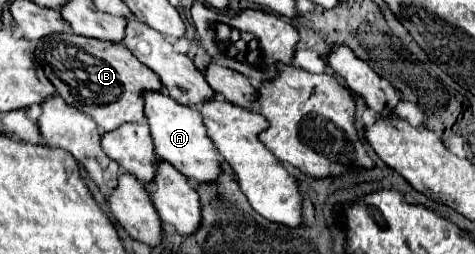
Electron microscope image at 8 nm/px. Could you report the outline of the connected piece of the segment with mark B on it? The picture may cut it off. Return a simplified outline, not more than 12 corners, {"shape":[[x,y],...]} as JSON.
{"shape":[[38,41],[58,95],[102,133],[144,119],[160,77],[126,47]]}

